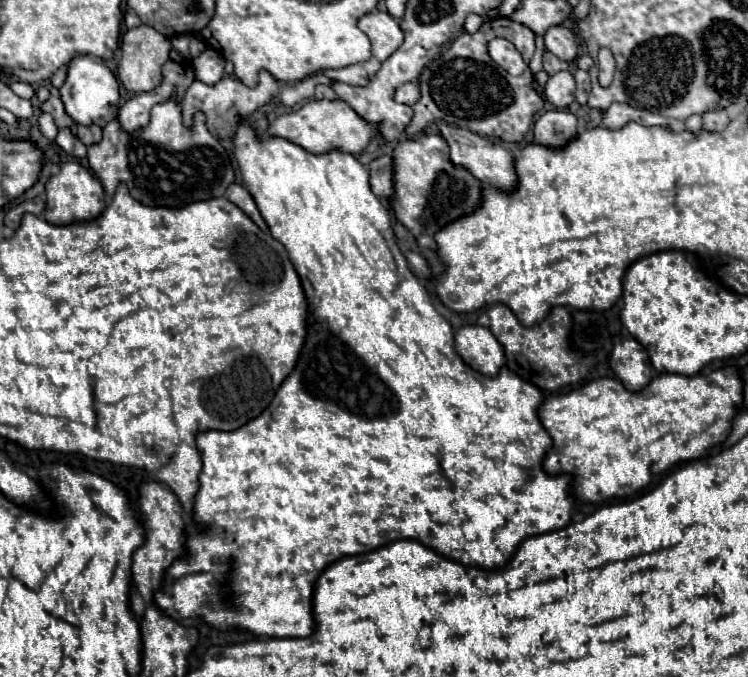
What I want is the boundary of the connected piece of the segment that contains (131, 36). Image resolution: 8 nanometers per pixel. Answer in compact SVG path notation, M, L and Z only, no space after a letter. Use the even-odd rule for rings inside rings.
M141 25L141 27L129 29L123 35L121 61L119 61L119 79L125 85L125 89L133 91L133 93L155 89L163 81L161 67L169 59L169 51L171 51L171 41L165 35L161 35L159 31L155 31L153 27Z

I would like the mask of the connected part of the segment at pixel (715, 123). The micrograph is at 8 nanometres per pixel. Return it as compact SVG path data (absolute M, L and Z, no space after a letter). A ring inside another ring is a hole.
M707 111L703 115L703 129L711 133L719 133L729 125L729 117L725 111Z

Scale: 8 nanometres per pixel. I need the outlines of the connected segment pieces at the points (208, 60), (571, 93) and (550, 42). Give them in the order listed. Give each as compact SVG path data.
M207 49L197 59L193 59L195 79L207 85L215 85L217 81L223 79L223 65L225 65L223 55L217 53L215 49Z
M561 71L549 77L545 89L543 89L545 99L557 107L557 109L565 109L573 103L575 99L575 79L569 71Z
M563 25L551 27L545 33L545 47L547 51L551 51L555 57L559 57L561 61L573 61L577 57L577 43L575 37L569 29L565 29Z

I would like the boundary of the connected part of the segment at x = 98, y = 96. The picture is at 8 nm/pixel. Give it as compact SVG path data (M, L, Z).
M79 55L67 65L67 79L59 89L67 115L79 125L107 125L119 111L119 83L115 75L105 67L101 59L91 55Z

